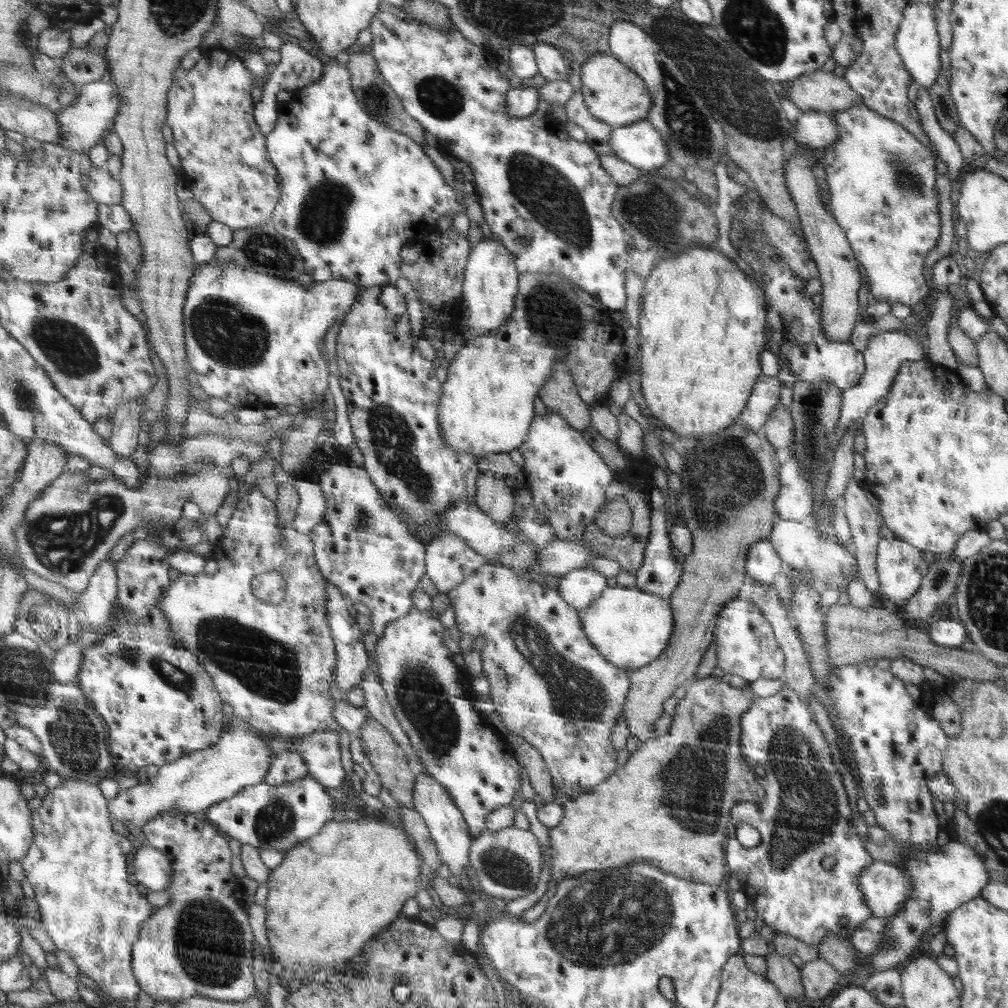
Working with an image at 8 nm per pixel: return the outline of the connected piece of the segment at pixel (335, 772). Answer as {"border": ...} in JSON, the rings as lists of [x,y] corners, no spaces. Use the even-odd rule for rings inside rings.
{"border":[[[334,730],[308,734],[304,737],[282,741],[269,738],[270,751],[277,757],[284,751],[294,751],[306,763],[308,773],[314,776],[323,786],[338,788],[346,778],[344,768],[340,766],[340,748],[338,748],[338,732]]]}

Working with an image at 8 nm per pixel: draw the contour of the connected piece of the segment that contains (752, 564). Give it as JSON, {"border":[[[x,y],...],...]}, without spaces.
{"border":[[[770,538],[749,546],[748,560],[745,561],[745,574],[765,586],[772,586],[774,578],[785,569],[784,560],[777,553]]]}

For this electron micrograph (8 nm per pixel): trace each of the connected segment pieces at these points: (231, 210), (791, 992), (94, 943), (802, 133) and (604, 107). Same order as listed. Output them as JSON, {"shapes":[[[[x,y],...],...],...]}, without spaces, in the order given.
{"shapes":[[[[205,52],[194,67],[175,70],[174,84],[169,94],[168,124],[173,130],[175,148],[183,165],[182,178],[213,216],[232,228],[245,229],[270,221],[273,210],[281,198],[281,183],[272,160],[268,160],[264,135],[254,122],[252,108],[252,82],[254,77],[240,62],[239,56],[228,52]]],[[[768,953],[765,956],[767,962],[767,971],[765,976],[774,983],[774,986],[787,998],[801,998],[804,994],[804,988],[800,982],[799,968],[796,968],[788,956],[780,956],[779,953]]],[[[79,779],[65,781],[50,790],[43,805],[33,812],[36,836],[28,857],[21,864],[41,906],[44,928],[57,948],[70,954],[81,972],[97,982],[101,989],[98,998],[108,997],[110,1002],[137,1001],[143,988],[140,988],[141,982],[132,970],[132,952],[140,940],[145,922],[157,913],[158,907],[152,906],[146,896],[132,894],[132,862],[128,862],[128,852],[132,852],[134,841],[114,830],[110,802],[101,784]]],[[[807,111],[793,122],[791,136],[798,144],[824,148],[837,139],[837,124],[831,113]]],[[[609,52],[591,56],[587,61],[584,61],[581,66],[582,73],[580,80],[582,86],[579,91],[582,93],[582,98],[588,112],[599,118],[602,122],[609,124],[612,127],[629,125],[638,121],[644,120],[648,116],[649,110],[652,108],[652,94],[649,93],[648,86],[641,79],[640,75],[630,70],[628,66],[616,58]]]]}

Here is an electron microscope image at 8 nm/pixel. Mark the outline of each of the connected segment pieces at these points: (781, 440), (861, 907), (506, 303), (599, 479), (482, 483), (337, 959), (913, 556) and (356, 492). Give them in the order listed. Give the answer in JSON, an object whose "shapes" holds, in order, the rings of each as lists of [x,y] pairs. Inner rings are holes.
{"shapes":[[[[778,401],[763,426],[768,442],[778,447],[781,454],[786,455],[789,452],[789,446],[793,445],[795,429],[789,409]]],[[[784,684],[781,690],[776,694],[769,697],[758,697],[755,700],[756,704],[751,706],[748,713],[741,718],[741,748],[742,755],[746,754],[746,762],[750,762],[750,770],[754,770],[754,774],[758,774],[758,778],[762,778],[762,788],[764,788],[764,799],[757,804],[748,804],[747,802],[738,802],[733,806],[733,818],[730,821],[731,831],[729,833],[730,842],[726,843],[726,864],[729,866],[731,872],[734,872],[740,880],[741,890],[747,896],[748,902],[754,906],[757,914],[762,916],[765,922],[766,928],[770,930],[770,939],[767,942],[775,940],[778,934],[788,934],[794,936],[798,940],[805,942],[808,945],[818,946],[824,937],[829,937],[832,933],[841,936],[843,939],[848,939],[862,922],[867,918],[874,917],[871,914],[869,907],[865,903],[865,898],[862,896],[860,886],[858,886],[857,880],[864,873],[864,870],[868,869],[872,864],[872,858],[866,854],[860,838],[856,832],[852,832],[852,812],[850,812],[850,806],[848,806],[848,796],[846,796],[846,790],[842,786],[842,780],[840,780],[840,772],[836,768],[836,764],[832,762],[832,756],[830,756],[830,746],[826,742],[826,736],[822,734],[822,730],[818,728],[818,724],[812,720],[812,714],[806,706],[806,702],[802,702],[797,692],[788,685]],[[740,824],[751,824],[758,830],[761,836],[761,841],[753,846],[754,848],[746,848],[742,846],[738,840],[736,840],[736,829]],[[832,856],[832,864],[830,870],[824,870],[822,866],[822,860]],[[846,916],[848,923],[846,927],[840,925],[840,918]]],[[[486,234],[479,244],[470,248],[470,255],[464,272],[462,289],[463,307],[468,313],[467,339],[483,336],[489,331],[503,326],[513,314],[516,302],[516,288],[519,288],[516,259],[500,240],[494,240]]],[[[547,410],[544,415],[537,415],[530,425],[524,444],[518,447],[524,458],[523,472],[528,478],[529,489],[534,499],[534,508],[544,514],[546,522],[550,522],[555,538],[568,540],[582,536],[587,525],[594,522],[595,515],[608,500],[605,488],[615,477],[614,472],[604,462],[604,459],[584,440],[581,431],[566,422],[559,414]]],[[[482,472],[476,479],[475,502],[485,512],[486,516],[498,524],[511,522],[515,513],[513,506],[514,490],[493,473]]],[[[366,816],[361,817],[359,820],[326,823],[317,835],[305,841],[300,841],[291,849],[285,851],[284,860],[282,860],[282,863],[277,868],[271,870],[268,877],[267,885],[269,886],[269,893],[267,894],[268,898],[264,906],[266,910],[265,924],[271,954],[273,955],[272,958],[274,958],[276,964],[279,964],[284,969],[298,968],[300,966],[300,968],[312,973],[314,976],[323,972],[333,974],[330,975],[330,979],[333,981],[335,978],[334,972],[346,972],[346,964],[349,958],[362,954],[365,945],[370,940],[373,940],[375,934],[389,928],[397,920],[398,914],[402,910],[402,904],[416,894],[416,882],[418,882],[418,876],[420,876],[420,866],[422,866],[422,860],[414,852],[414,846],[410,844],[408,836],[404,834],[404,830],[400,826],[393,826],[391,823]]],[[[879,527],[879,537],[876,559],[879,592],[898,607],[903,606],[921,588],[922,581],[929,574],[930,565],[922,558],[922,550],[894,534],[888,527]]],[[[324,455],[324,464],[320,464],[320,476],[316,476],[326,499],[323,520],[308,534],[313,542],[315,559],[321,575],[326,581],[334,583],[346,601],[359,602],[371,610],[372,627],[379,641],[383,637],[385,626],[397,618],[404,617],[412,608],[412,590],[424,576],[424,544],[412,534],[408,524],[400,520],[378,494],[377,485],[370,482],[366,469],[352,466],[348,462],[334,462],[332,457]]]]}

